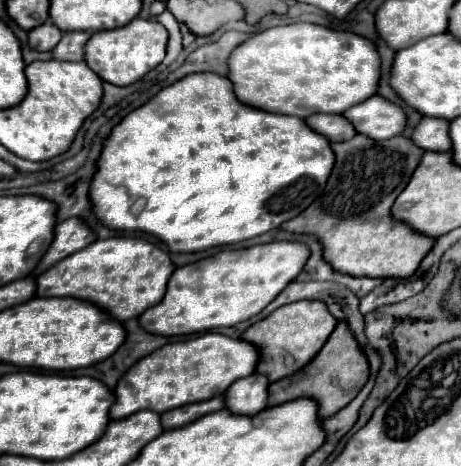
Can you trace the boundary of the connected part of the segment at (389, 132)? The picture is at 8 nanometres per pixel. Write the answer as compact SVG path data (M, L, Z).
M378 94L360 102L358 106L348 108L342 116L354 126L358 134L364 134L372 140L386 140L398 136L406 126L404 110Z

